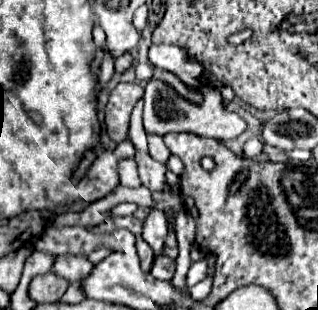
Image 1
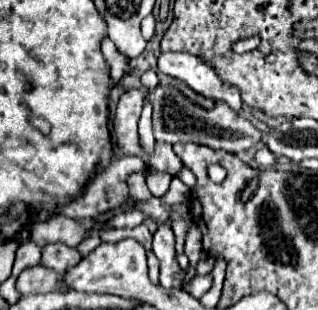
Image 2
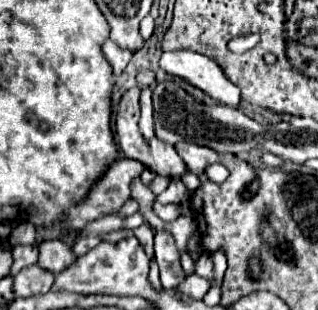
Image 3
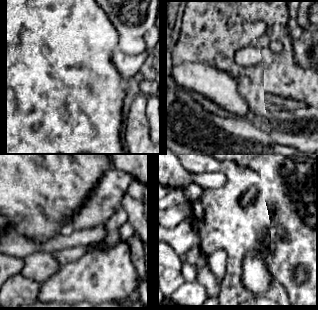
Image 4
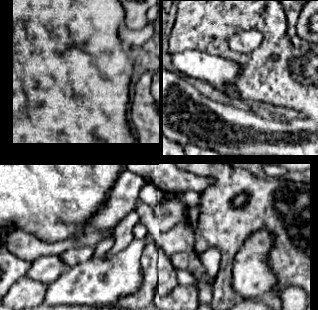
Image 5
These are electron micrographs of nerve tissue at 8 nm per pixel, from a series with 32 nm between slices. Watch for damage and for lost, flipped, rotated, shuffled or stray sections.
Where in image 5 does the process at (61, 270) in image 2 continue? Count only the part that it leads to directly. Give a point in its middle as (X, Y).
(48, 269)

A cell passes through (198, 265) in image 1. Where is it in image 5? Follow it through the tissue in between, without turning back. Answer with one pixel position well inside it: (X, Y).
(186, 298)

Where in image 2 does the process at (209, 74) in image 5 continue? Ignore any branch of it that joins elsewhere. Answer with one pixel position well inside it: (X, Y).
(204, 80)

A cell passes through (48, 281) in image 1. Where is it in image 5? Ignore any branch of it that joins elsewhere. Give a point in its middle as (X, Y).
(26, 294)

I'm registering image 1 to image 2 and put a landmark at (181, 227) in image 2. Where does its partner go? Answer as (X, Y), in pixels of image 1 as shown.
(173, 218)

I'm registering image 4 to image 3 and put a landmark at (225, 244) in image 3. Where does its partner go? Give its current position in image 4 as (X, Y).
(224, 250)

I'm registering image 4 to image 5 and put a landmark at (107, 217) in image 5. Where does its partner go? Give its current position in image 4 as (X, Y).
(96, 216)

